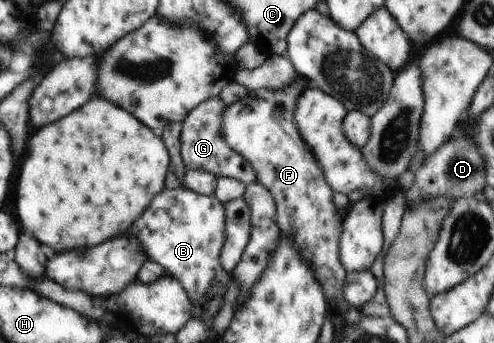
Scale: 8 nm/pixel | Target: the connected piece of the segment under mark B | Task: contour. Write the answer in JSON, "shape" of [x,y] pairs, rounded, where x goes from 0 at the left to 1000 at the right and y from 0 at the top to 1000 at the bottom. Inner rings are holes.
{"shape":[[[372,539],[360,551],[334,545],[310,580],[259,679],[271,691],[279,685],[279,703],[291,720],[289,735],[296,735],[304,761],[324,767],[368,825],[393,895],[393,924],[425,939],[421,930],[445,907],[462,822],[470,813],[470,796],[457,796],[445,761],[457,703],[455,603],[435,569],[415,571]]]}

